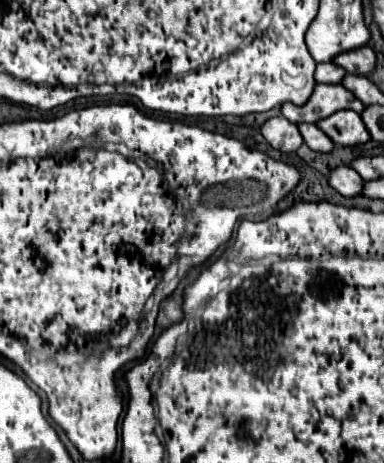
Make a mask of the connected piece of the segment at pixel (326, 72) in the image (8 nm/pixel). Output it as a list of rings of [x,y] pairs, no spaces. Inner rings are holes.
[[[318,63],[314,71],[314,79],[318,83],[340,83],[346,71],[334,63]]]

